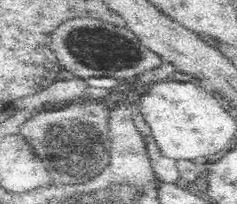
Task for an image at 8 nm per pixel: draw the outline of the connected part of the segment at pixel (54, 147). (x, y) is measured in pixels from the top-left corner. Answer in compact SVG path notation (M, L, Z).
M83 97L69 99L68 102L38 107L21 126L21 134L34 148L35 154L41 159L51 181L55 185L76 183L86 177L94 177L105 168L111 154L111 141L109 135L98 133L98 129L88 123L78 123L62 117L62 109L66 113L66 106L70 103L80 103Z

